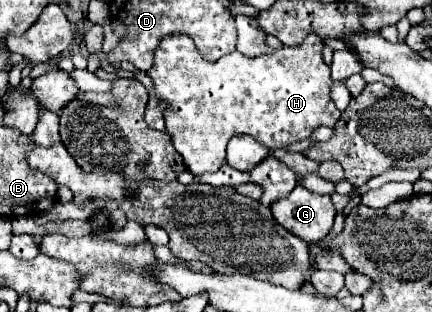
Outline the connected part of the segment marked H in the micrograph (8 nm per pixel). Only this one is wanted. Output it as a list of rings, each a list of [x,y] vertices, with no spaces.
[[[166,35],[154,51],[154,65],[148,71],[148,77],[154,81],[156,93],[168,103],[164,113],[166,131],[170,133],[176,151],[184,157],[190,173],[202,175],[206,171],[218,171],[218,167],[226,163],[226,143],[232,135],[246,133],[270,149],[284,149],[294,141],[308,139],[310,133],[320,125],[334,127],[340,119],[340,111],[330,99],[330,87],[334,79],[330,77],[330,67],[322,59],[322,49],[324,41],[318,35],[308,35],[300,47],[284,47],[272,55],[248,59],[234,51],[216,63],[208,63],[200,57],[188,35]]]

